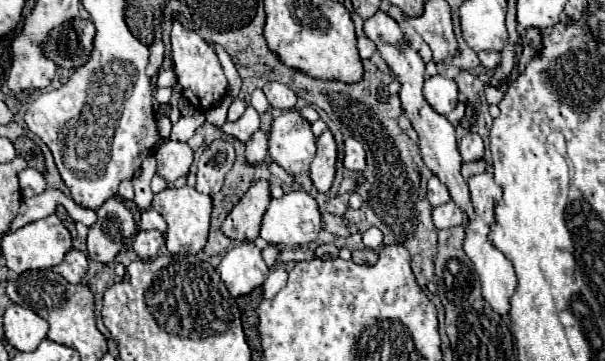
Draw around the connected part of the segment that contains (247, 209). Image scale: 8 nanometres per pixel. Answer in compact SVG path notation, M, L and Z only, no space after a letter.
M258 181L254 183L246 195L238 201L238 205L228 213L222 223L222 233L232 241L254 241L258 237L262 213L270 203L270 183Z

